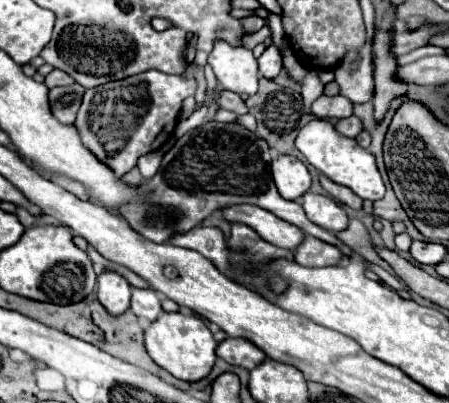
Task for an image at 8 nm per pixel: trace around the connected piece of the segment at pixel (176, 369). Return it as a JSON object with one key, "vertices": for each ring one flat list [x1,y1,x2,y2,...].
{"vertices":[[163,312,153,324,145,330,145,346,149,356,155,364,165,368,169,374,173,374,179,380,185,382,199,382,209,376,213,364,215,364,215,348,217,342,205,322,195,314,183,314,183,312]]}

